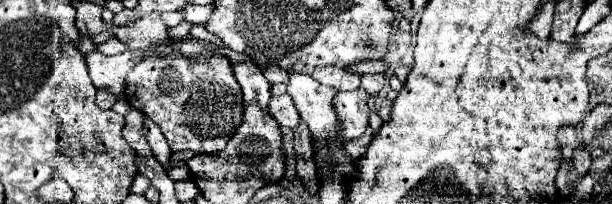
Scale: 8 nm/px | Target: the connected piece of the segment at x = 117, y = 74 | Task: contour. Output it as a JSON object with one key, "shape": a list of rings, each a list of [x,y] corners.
{"shape":[[[127,50],[127,52],[115,54],[115,56],[91,52],[91,54],[87,54],[89,76],[97,88],[109,88],[115,96],[118,96],[124,93],[127,72],[141,58],[143,58],[143,52],[139,52],[139,50]]]}

